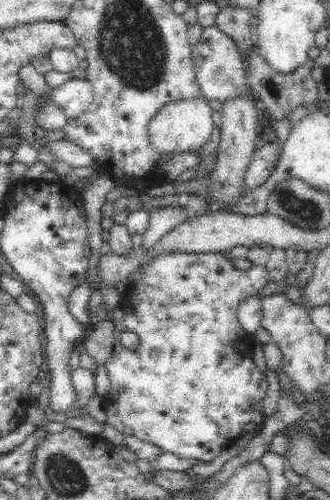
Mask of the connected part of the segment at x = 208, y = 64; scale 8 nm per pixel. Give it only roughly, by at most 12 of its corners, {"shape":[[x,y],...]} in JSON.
{"shape":[[215,25],[192,62],[202,97],[224,103],[250,92],[246,59]]}

